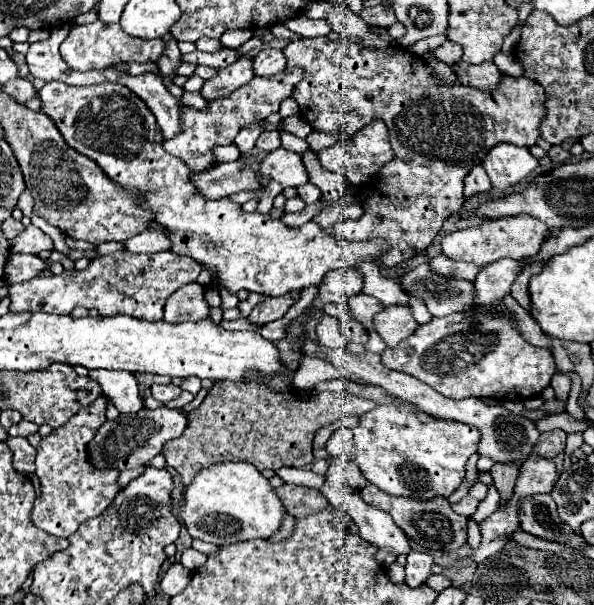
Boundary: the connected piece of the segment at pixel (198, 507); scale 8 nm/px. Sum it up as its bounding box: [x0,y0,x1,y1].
[182,462,286,546]

